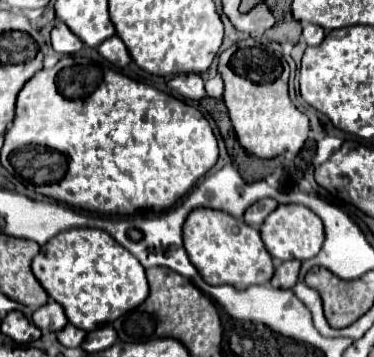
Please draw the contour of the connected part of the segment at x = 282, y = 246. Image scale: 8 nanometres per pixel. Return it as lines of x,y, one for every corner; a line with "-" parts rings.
299,203
277,205
277,209
273,213
269,213
269,217
263,221
261,237
263,237
265,249
269,251
269,255
273,259
279,259
279,261
289,261
289,259
307,261
307,259
313,259
323,245
323,223
305,205
299,205

